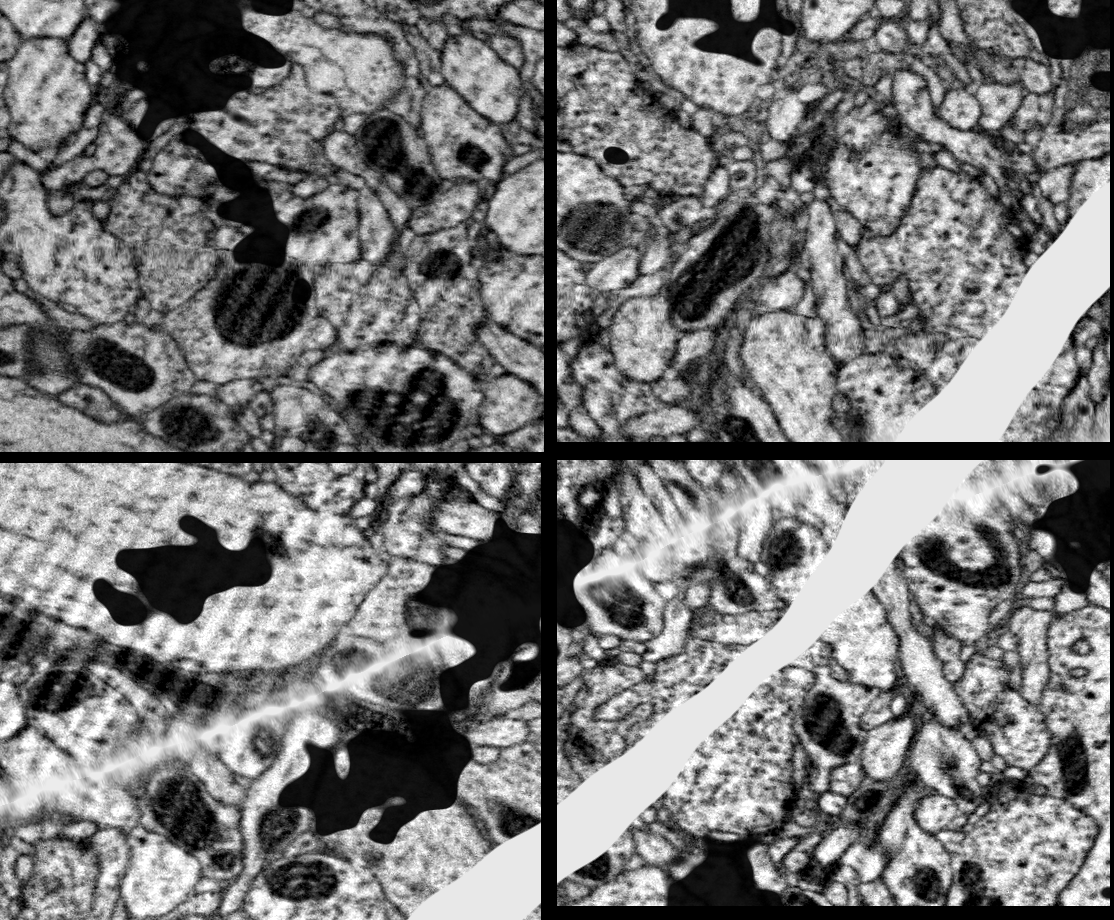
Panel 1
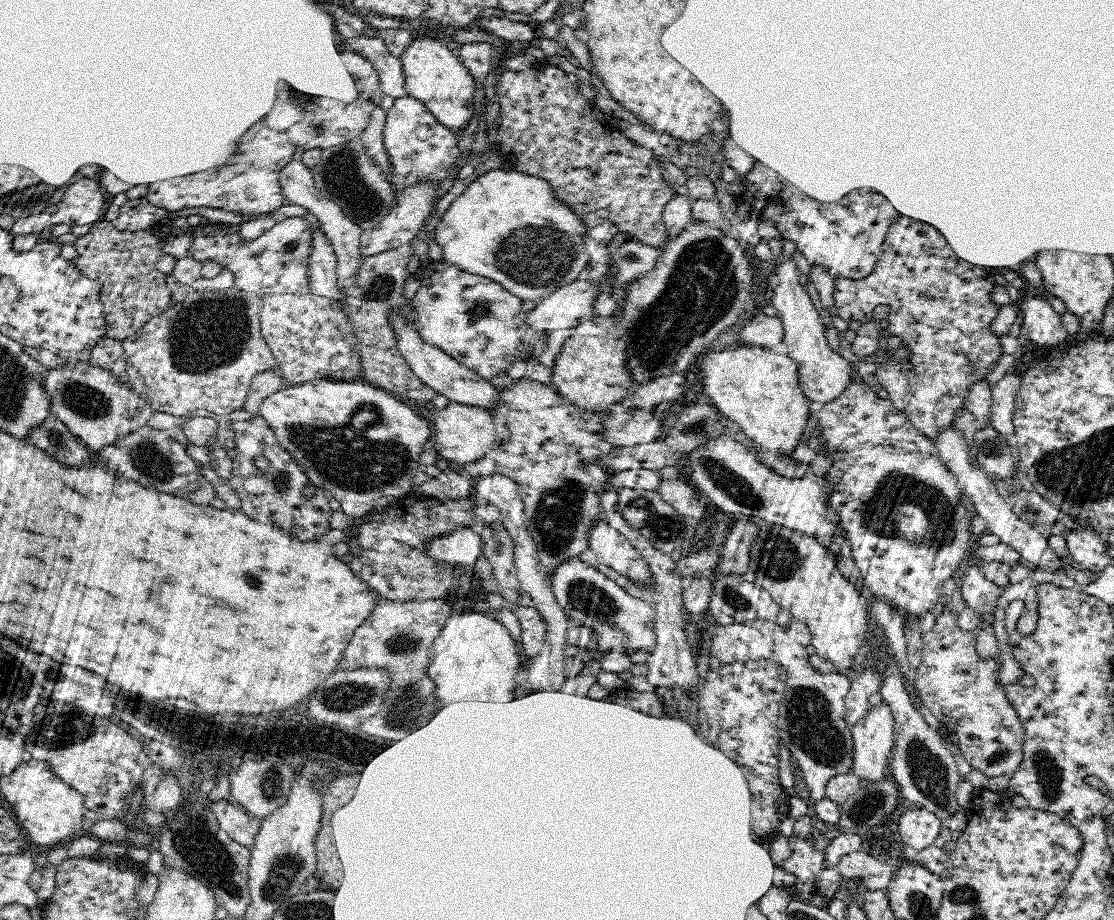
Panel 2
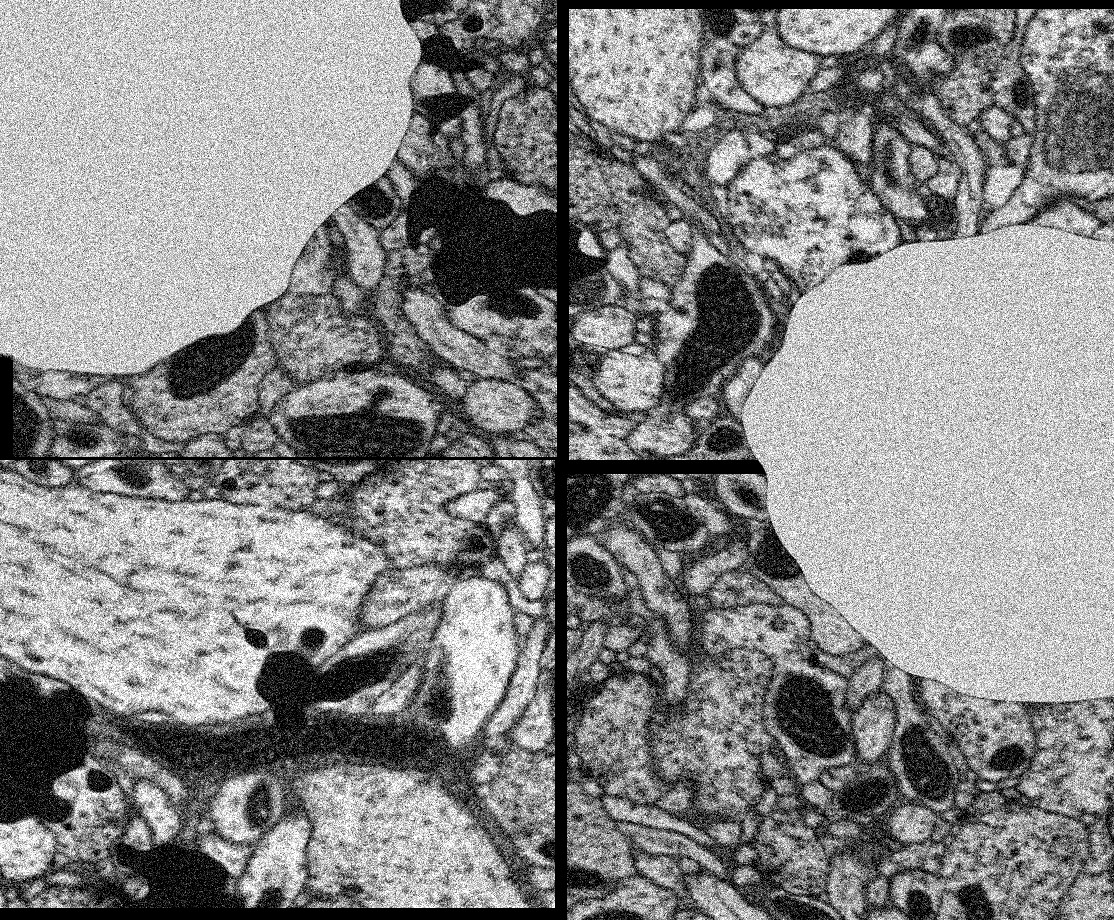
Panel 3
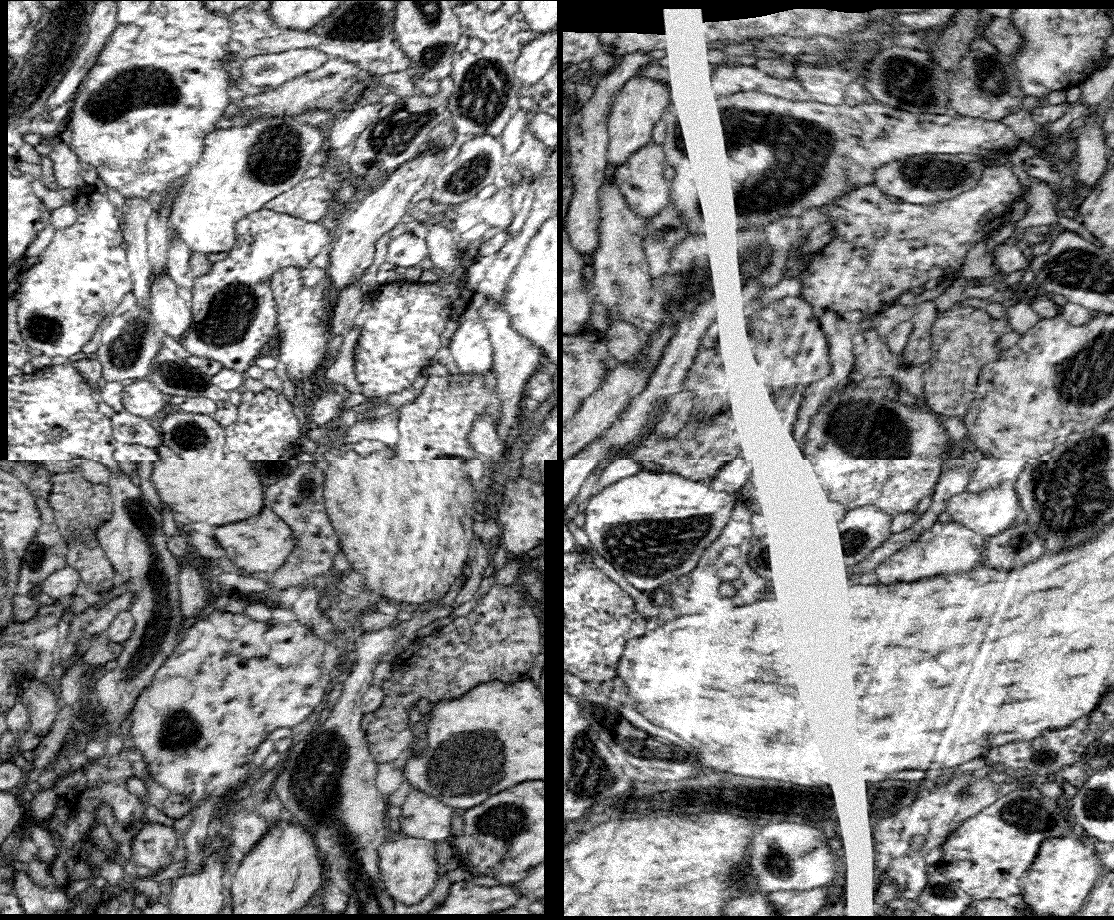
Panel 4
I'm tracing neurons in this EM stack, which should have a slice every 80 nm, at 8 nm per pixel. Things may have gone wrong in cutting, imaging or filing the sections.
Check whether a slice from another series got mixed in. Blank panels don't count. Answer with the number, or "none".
none

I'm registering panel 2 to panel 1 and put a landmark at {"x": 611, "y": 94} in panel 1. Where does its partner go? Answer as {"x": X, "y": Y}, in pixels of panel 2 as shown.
{"x": 563, "y": 116}

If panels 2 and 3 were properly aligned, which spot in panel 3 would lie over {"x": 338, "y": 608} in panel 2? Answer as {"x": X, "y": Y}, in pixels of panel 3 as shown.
{"x": 332, "y": 577}

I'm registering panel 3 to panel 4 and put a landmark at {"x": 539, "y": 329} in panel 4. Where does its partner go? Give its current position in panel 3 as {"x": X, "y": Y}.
{"x": 487, "y": 709}

